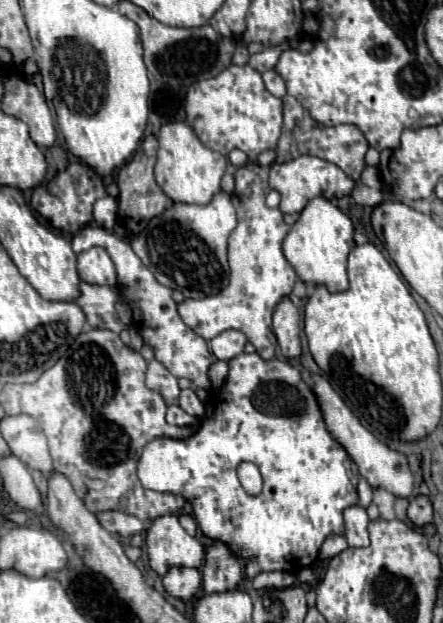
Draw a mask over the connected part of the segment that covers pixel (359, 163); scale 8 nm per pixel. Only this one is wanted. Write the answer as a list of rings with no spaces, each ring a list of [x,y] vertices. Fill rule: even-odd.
[[[284,95],[282,101],[284,101],[284,127],[282,137],[276,145],[276,163],[288,163],[300,155],[314,155],[338,165],[348,177],[360,183],[360,175],[366,169],[366,151],[370,147],[360,129],[356,125],[324,127],[318,121],[314,121],[308,109],[302,107],[300,101],[296,101],[294,97]]]

